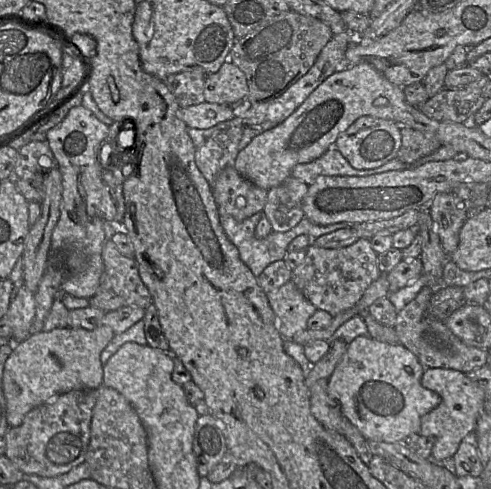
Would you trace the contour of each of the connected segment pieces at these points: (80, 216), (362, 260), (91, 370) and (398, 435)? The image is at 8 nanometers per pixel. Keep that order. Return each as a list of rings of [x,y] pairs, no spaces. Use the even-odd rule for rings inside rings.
[[[82,105],[70,109],[65,119],[47,133],[47,143],[62,175],[61,214],[52,234],[51,252],[54,253],[54,256],[58,256],[59,262],[65,269],[65,278],[61,289],[78,298],[89,299],[95,295],[99,290],[101,275],[104,272],[102,250],[107,237],[104,230],[104,220],[100,217],[99,205],[106,184],[102,179],[103,169],[99,163],[98,151],[108,133],[109,126],[101,122]]]
[[[360,238],[354,244],[337,249],[327,249],[312,243],[306,249],[303,262],[292,270],[291,282],[303,293],[303,295],[319,310],[328,312],[332,317],[341,312],[353,308],[362,298],[367,288],[381,275],[377,265],[378,255],[372,249],[370,242]]]
[[[107,325],[93,330],[66,327],[41,331],[14,344],[4,367],[2,383],[9,427],[20,426],[31,410],[61,394],[98,389],[103,384],[101,353],[114,336],[115,332]]]
[[[358,336],[347,345],[344,355],[329,377],[327,393],[339,403],[343,416],[366,440],[406,443],[408,438],[419,436],[421,417],[441,402],[436,392],[421,385],[424,370],[418,358],[403,345],[380,342],[370,336]]]

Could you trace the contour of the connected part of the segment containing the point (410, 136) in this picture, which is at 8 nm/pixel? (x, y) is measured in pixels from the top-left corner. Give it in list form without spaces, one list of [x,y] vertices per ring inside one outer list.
[[[401,126],[401,147],[397,159],[411,165],[442,146],[441,142],[431,134],[424,134],[410,127]]]

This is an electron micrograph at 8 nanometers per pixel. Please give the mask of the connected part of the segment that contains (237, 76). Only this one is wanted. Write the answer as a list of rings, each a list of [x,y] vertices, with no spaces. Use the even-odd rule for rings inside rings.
[[[228,59],[220,69],[205,77],[203,95],[206,102],[221,105],[236,105],[248,94],[245,74]]]

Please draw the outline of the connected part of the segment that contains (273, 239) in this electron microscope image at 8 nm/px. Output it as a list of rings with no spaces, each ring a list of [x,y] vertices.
[[[263,212],[256,213],[251,217],[238,222],[233,217],[226,214],[219,214],[220,224],[228,239],[237,247],[241,260],[258,277],[263,270],[273,262],[284,260],[288,253],[288,246],[294,238],[300,235],[308,235],[312,240],[320,236],[334,232],[339,229],[351,227],[352,224],[340,222],[330,225],[317,225],[304,217],[294,228],[286,232],[272,231],[266,238],[258,239],[255,237],[255,227],[264,216]]]

